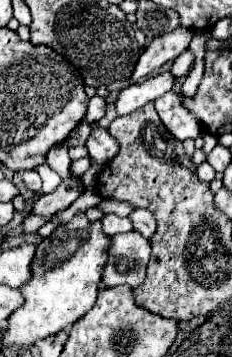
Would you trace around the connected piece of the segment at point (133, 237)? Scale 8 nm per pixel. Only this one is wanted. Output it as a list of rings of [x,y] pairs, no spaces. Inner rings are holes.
[[[139,231],[119,233],[113,237],[113,249],[103,273],[105,287],[129,285],[139,287],[145,281],[147,263],[151,259],[151,245]]]

